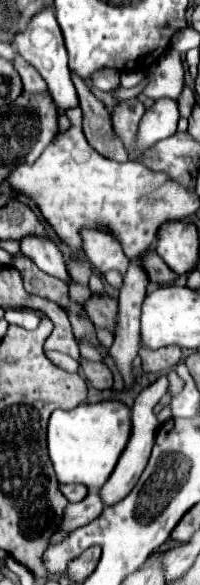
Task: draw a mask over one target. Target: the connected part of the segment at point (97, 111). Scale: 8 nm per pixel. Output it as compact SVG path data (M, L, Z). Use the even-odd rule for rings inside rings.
M73 74L73 82L79 94L79 106L83 110L83 134L89 146L93 146L93 150L105 158L113 158L117 162L129 160L121 138L113 132L113 120L107 106L93 96L89 86L79 76Z

